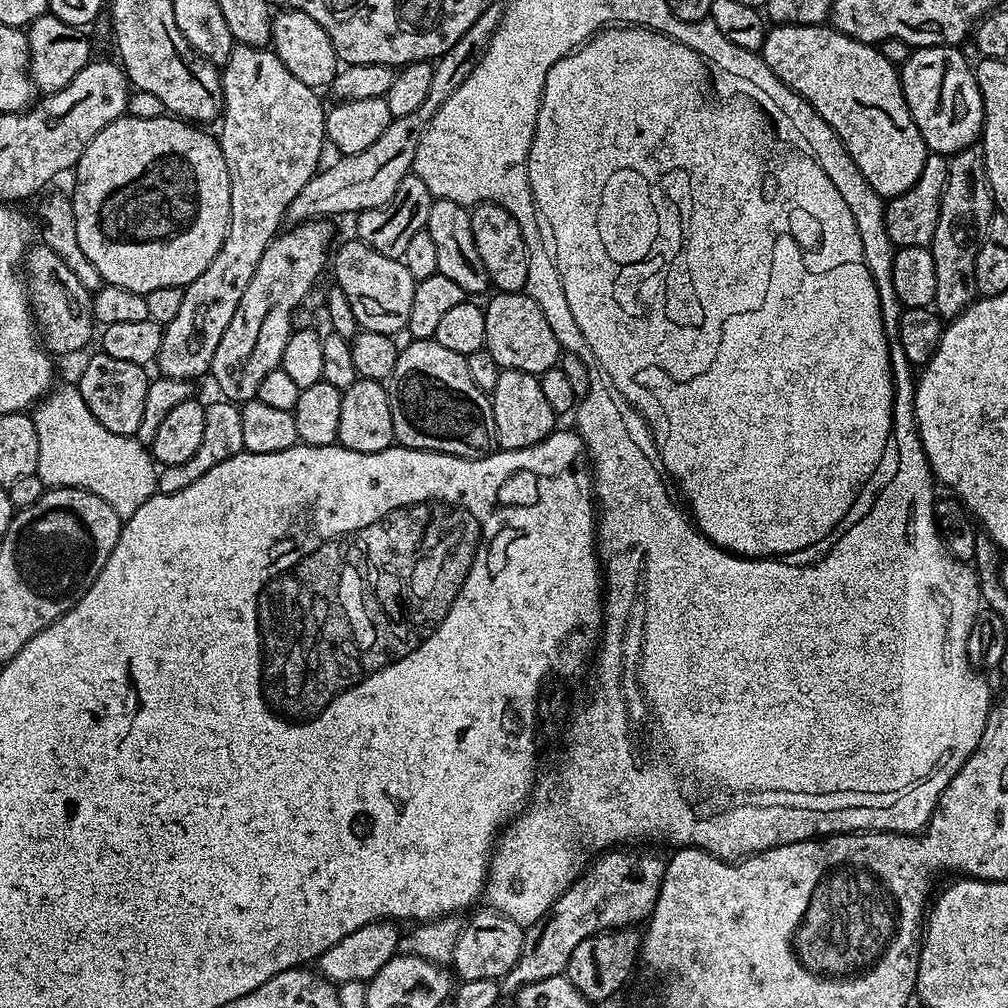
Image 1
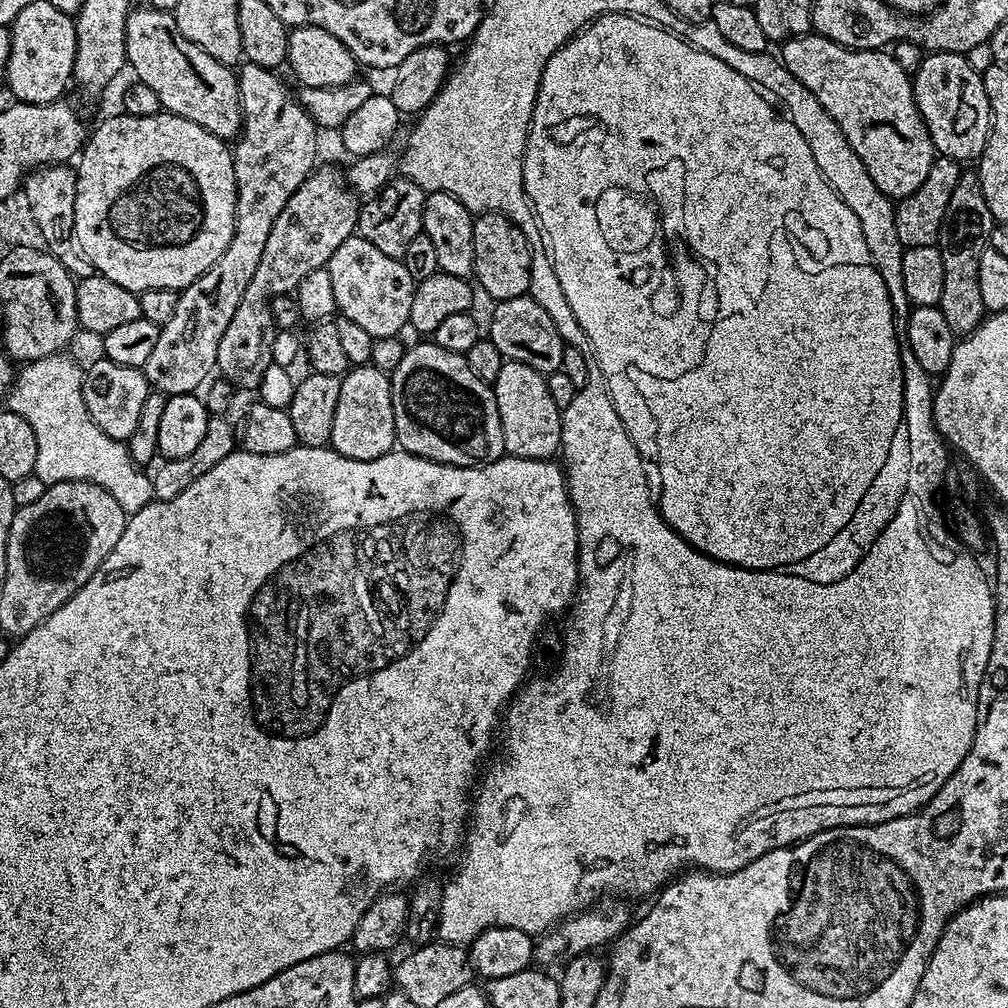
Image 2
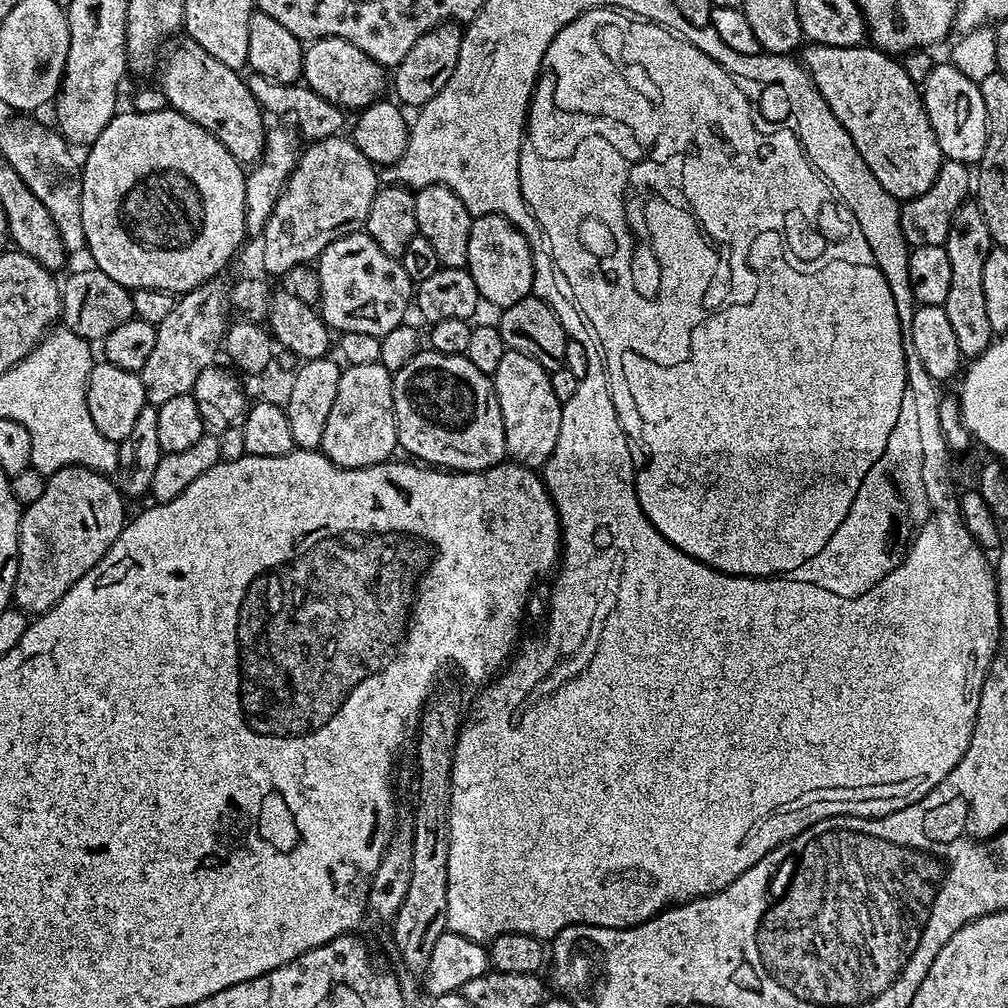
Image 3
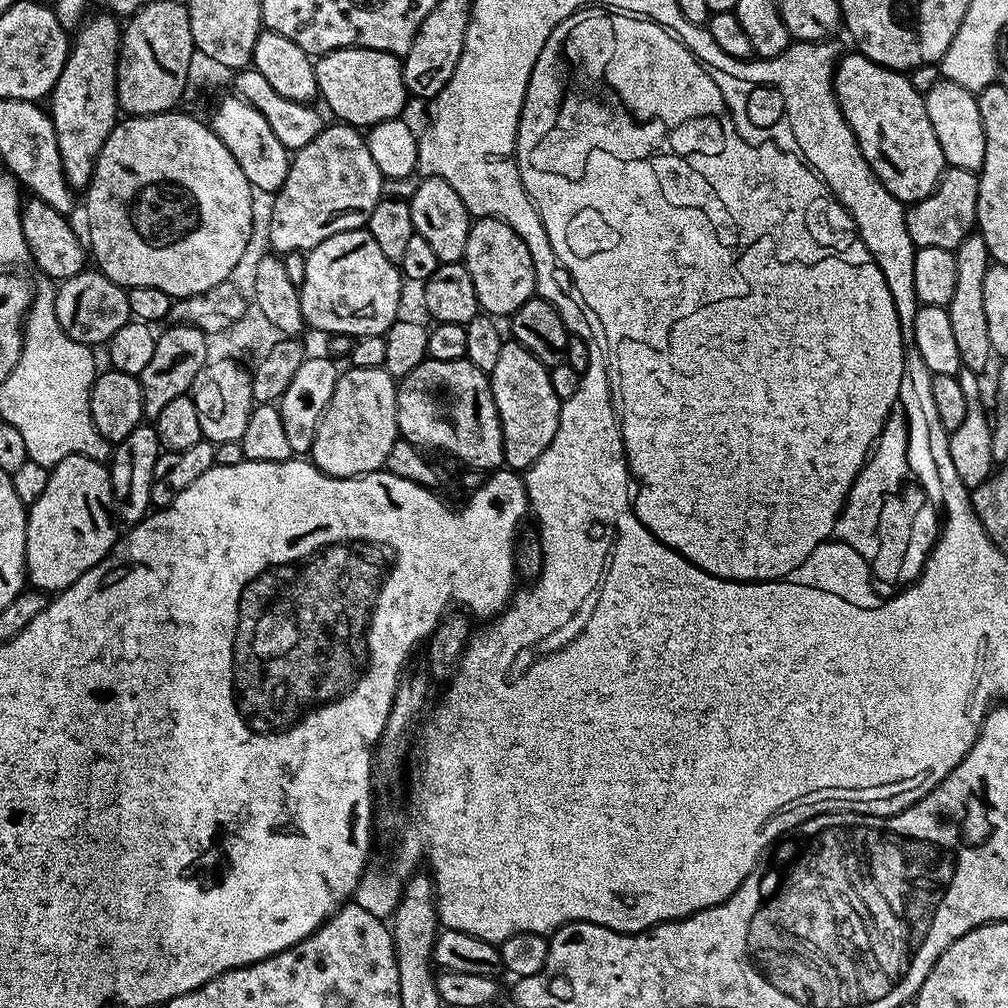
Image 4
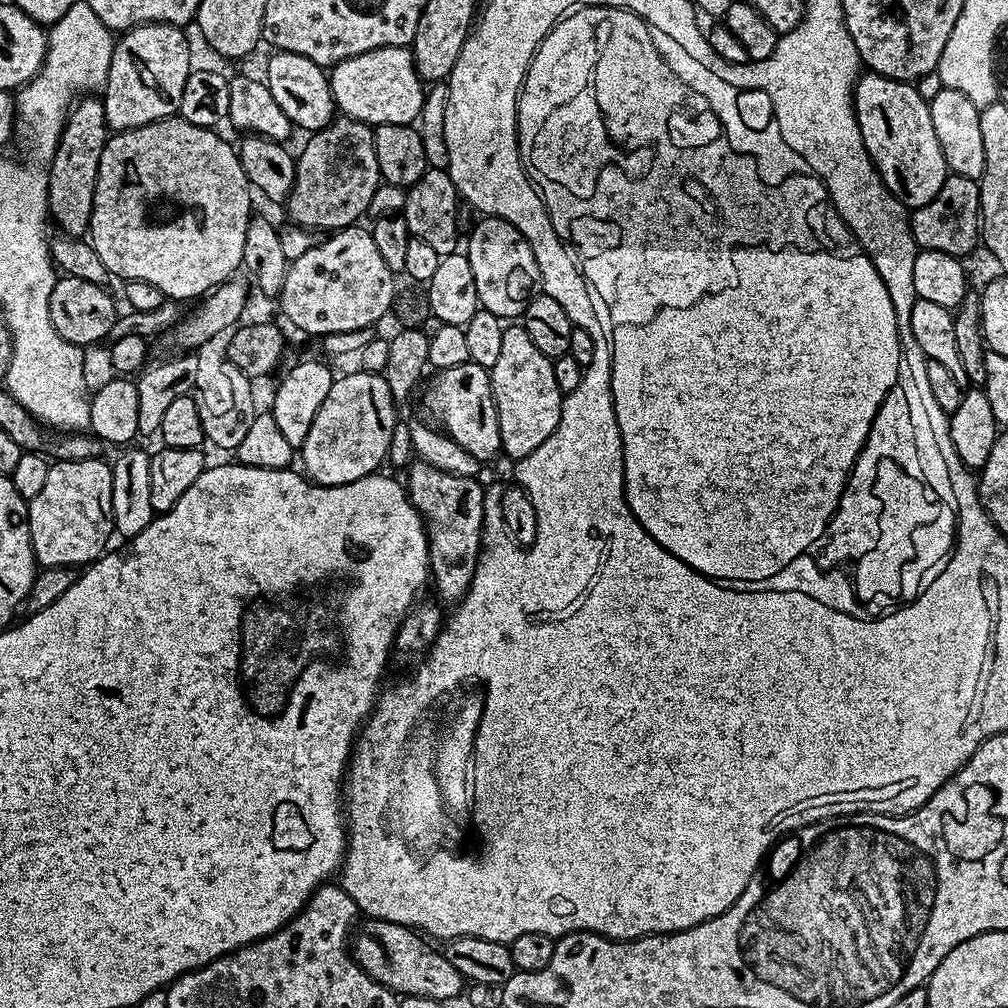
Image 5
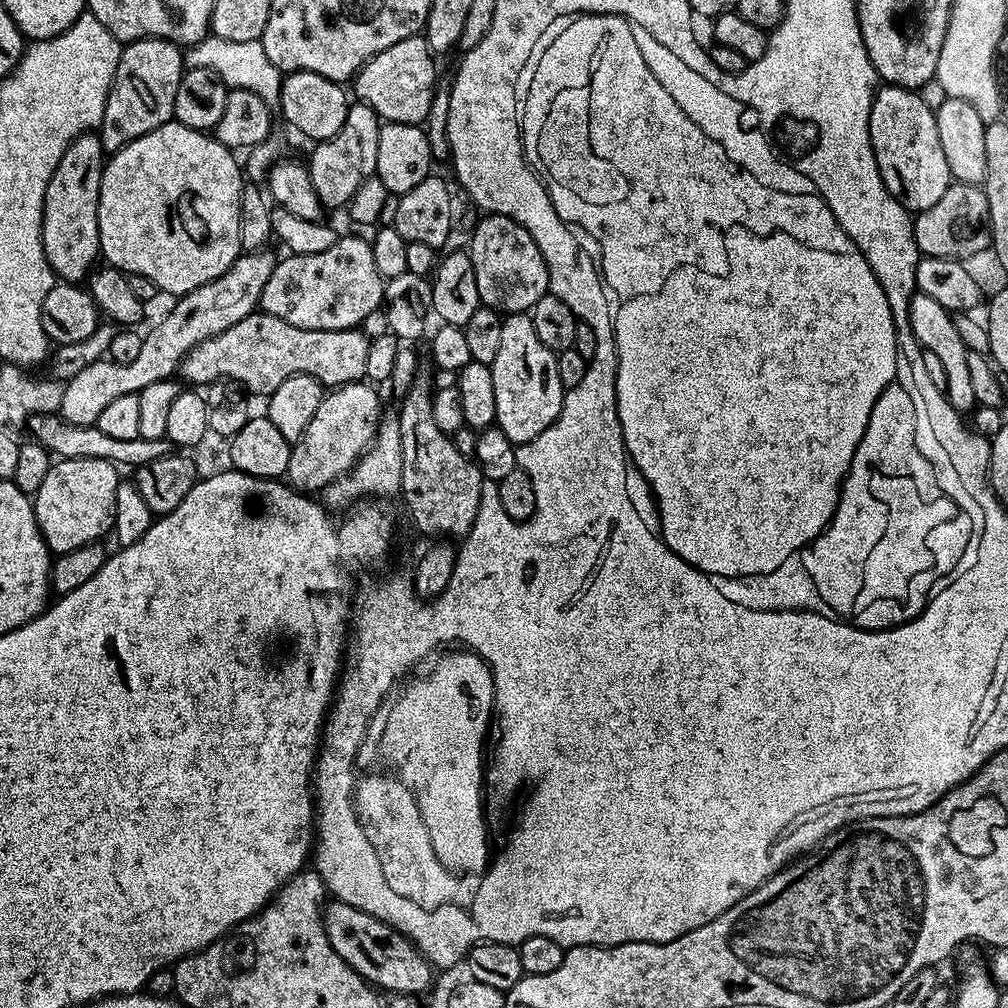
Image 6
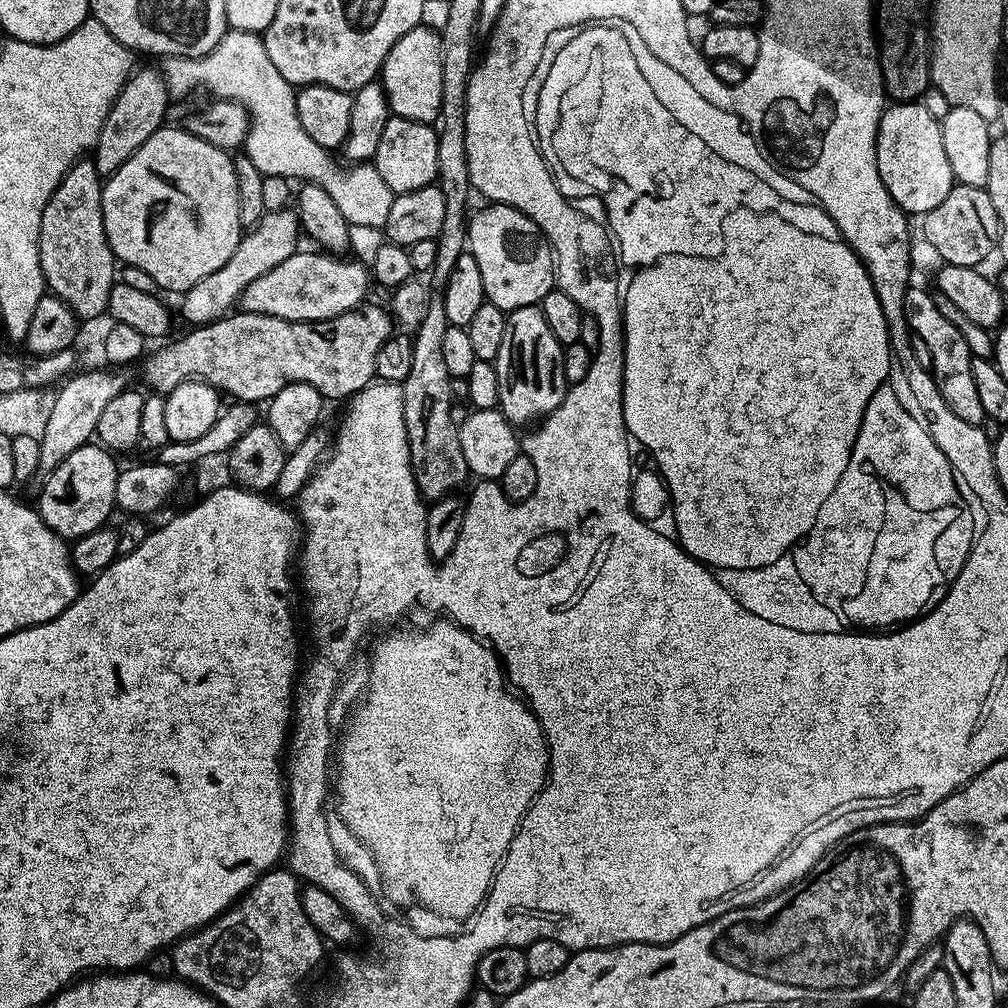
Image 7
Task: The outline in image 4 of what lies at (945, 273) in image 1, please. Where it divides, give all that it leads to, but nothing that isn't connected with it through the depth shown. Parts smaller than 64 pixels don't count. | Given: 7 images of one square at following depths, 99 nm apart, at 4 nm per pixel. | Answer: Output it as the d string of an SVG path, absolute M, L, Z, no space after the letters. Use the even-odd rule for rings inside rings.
M979 234L967 236L956 249L957 281L954 282L954 294L950 298L947 310L950 314L950 326L958 346L958 358L961 365L970 370L984 374L988 363L994 360L990 329L986 323L986 309L982 299L982 286L986 283L986 270L990 266L988 247Z

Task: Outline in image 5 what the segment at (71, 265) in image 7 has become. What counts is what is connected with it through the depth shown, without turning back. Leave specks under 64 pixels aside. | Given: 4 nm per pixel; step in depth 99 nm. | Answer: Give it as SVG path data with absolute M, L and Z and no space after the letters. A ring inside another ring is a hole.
M80 98L73 103L68 121L60 135L54 158L47 165L48 211L54 224L65 236L83 237L89 231L94 206L94 190L98 182L98 166L102 150L110 139L110 129L100 98Z

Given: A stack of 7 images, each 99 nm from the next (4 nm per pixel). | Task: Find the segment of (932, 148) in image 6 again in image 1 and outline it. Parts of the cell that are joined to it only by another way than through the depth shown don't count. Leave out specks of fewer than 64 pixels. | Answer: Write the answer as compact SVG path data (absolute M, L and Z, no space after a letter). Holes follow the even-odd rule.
M827 23L777 24L765 31L762 55L772 73L814 106L816 113L836 131L845 152L854 158L854 166L858 166L862 178L866 178L877 197L897 196L918 182L918 174L922 174L922 166L930 153L906 106L897 65L886 62L879 47L858 42Z

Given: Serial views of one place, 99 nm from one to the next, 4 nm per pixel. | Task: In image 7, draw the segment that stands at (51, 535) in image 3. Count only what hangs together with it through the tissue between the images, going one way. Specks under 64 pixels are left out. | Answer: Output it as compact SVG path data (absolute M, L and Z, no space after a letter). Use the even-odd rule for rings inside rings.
M89 442L82 445L66 462L62 462L52 472L47 473L44 489L40 492L40 504L38 511L40 517L54 530L59 536L64 537L65 541L71 542L78 539L82 534L90 534L90 530L98 530L109 523L108 515L116 508L114 498L114 486L116 485L116 473L118 464L115 464L113 453L109 449L96 442Z

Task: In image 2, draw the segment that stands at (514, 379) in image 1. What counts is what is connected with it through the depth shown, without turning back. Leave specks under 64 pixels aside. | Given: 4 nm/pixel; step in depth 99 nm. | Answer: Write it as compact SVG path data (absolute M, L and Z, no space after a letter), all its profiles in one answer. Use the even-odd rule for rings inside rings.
M505 360L494 385L498 418L502 422L502 442L507 455L527 460L551 460L561 451L560 417L562 410L550 398L545 373L522 362Z

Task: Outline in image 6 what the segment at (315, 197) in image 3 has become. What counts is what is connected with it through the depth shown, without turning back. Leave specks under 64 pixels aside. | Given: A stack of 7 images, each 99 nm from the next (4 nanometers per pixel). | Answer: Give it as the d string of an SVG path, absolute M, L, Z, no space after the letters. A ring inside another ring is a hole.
M352 102L348 105L346 122L334 138L315 145L312 157L306 160L310 182L324 204L325 209L340 208L351 205L356 191L375 173L378 162L378 134L381 119L369 104Z

